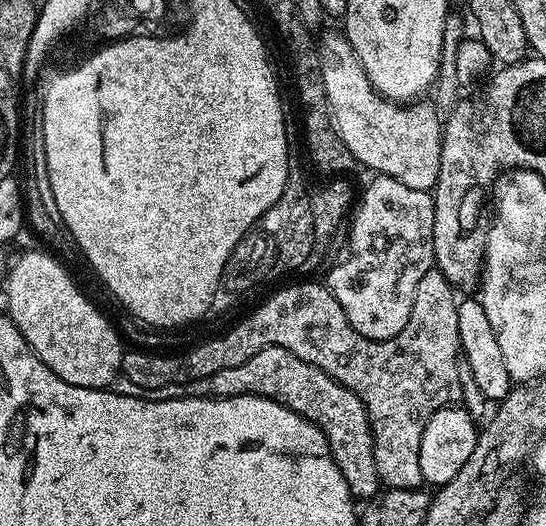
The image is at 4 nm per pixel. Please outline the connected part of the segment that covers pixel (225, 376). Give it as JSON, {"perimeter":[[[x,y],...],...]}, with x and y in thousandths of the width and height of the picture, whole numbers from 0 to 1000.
{"perimeter":[[[480,660],[456,679],[456,686],[419,694],[419,702],[405,702],[383,719],[388,753],[476,751],[557,789],[595,823],[606,867],[625,892],[645,943],[678,952],[694,939],[698,920],[687,882],[687,825],[679,821],[668,770],[645,743],[632,740],[632,732],[610,724],[603,709],[566,686],[551,686],[551,679],[544,679],[544,671],[529,671],[529,663]]]}

